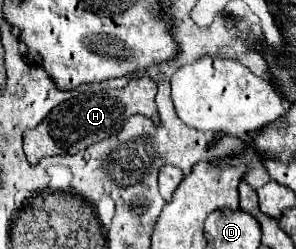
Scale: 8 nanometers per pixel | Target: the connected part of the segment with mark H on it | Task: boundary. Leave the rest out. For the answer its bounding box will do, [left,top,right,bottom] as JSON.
[24,76,156,164]

